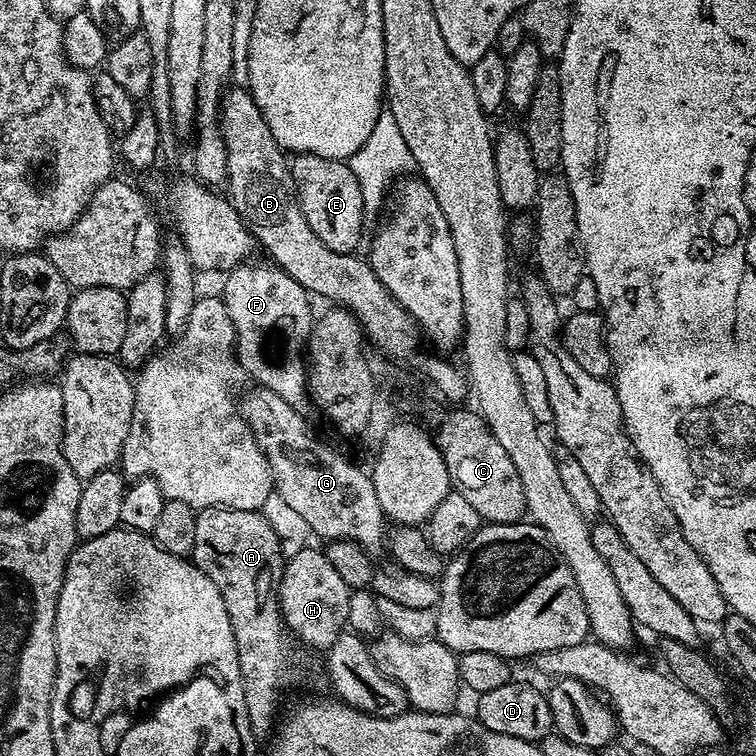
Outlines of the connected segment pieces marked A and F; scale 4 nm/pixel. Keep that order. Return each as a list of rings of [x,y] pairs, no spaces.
[[[205,508],[196,513],[194,550],[190,559],[202,570],[202,574],[210,578],[210,582],[214,582],[214,586],[218,586],[218,594],[222,594],[222,602],[226,602],[226,614],[230,614],[230,626],[234,630],[234,642],[238,650],[238,670],[242,670],[242,694],[246,698],[250,726],[253,733],[267,733],[277,723],[276,711],[280,708],[280,699],[287,692],[292,692],[303,684],[312,684],[322,676],[321,661],[319,664],[314,657],[307,656],[312,654],[293,639],[284,624],[284,616],[280,613],[278,585],[286,557],[280,551],[278,534],[270,530],[270,522],[266,522],[263,511]]]
[[[241,262],[237,268],[232,269],[223,277],[222,299],[224,305],[228,307],[230,322],[234,322],[236,331],[235,355],[237,357],[240,355],[242,367],[249,368],[256,375],[255,383],[259,387],[274,390],[274,394],[278,394],[278,398],[290,402],[290,406],[303,409],[304,403],[307,405],[310,400],[304,351],[314,323],[314,311],[312,312],[311,304],[313,301],[307,290],[298,286],[298,282],[294,282],[294,278],[290,278],[290,274],[286,274],[282,269],[268,262],[252,263]]]

